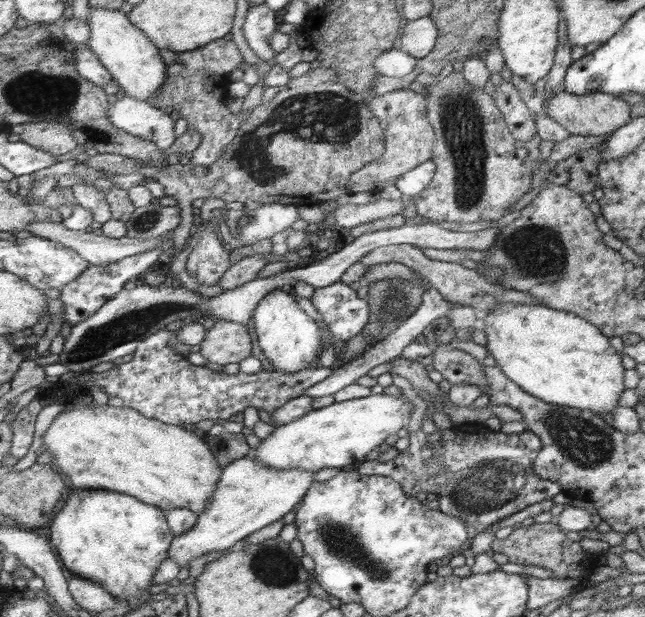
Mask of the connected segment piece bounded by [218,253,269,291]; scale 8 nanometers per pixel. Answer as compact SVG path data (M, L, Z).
M262 253L242 257L220 277L218 284L222 286L222 291L232 290L256 279L258 272L268 263L269 259L266 259L265 254Z

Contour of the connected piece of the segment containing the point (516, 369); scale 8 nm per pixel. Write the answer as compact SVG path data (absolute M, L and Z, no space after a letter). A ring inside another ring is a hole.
M502 303L484 318L486 327L487 352L496 360L512 382L519 384L528 394L536 395L544 402L577 409L590 409L592 413L602 416L602 412L614 411L618 394L624 390L624 366L622 353L618 354L612 346L608 335L604 336L594 323L567 311L554 310L546 305L528 305L520 303Z

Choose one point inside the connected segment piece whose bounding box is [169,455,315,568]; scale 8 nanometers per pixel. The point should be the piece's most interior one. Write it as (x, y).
(250, 496)

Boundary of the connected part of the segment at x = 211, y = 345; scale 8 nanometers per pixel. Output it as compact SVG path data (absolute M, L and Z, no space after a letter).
M216 321L211 328L206 329L206 335L200 343L200 354L208 362L216 362L222 366L247 360L248 357L252 356L252 339L248 332L248 326L238 322Z

